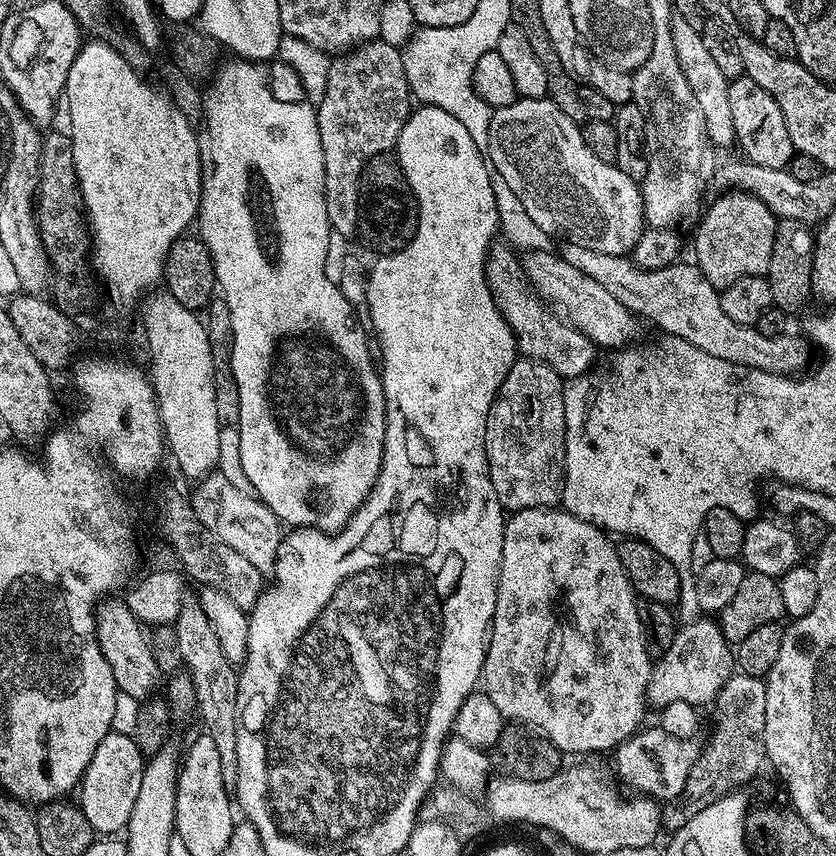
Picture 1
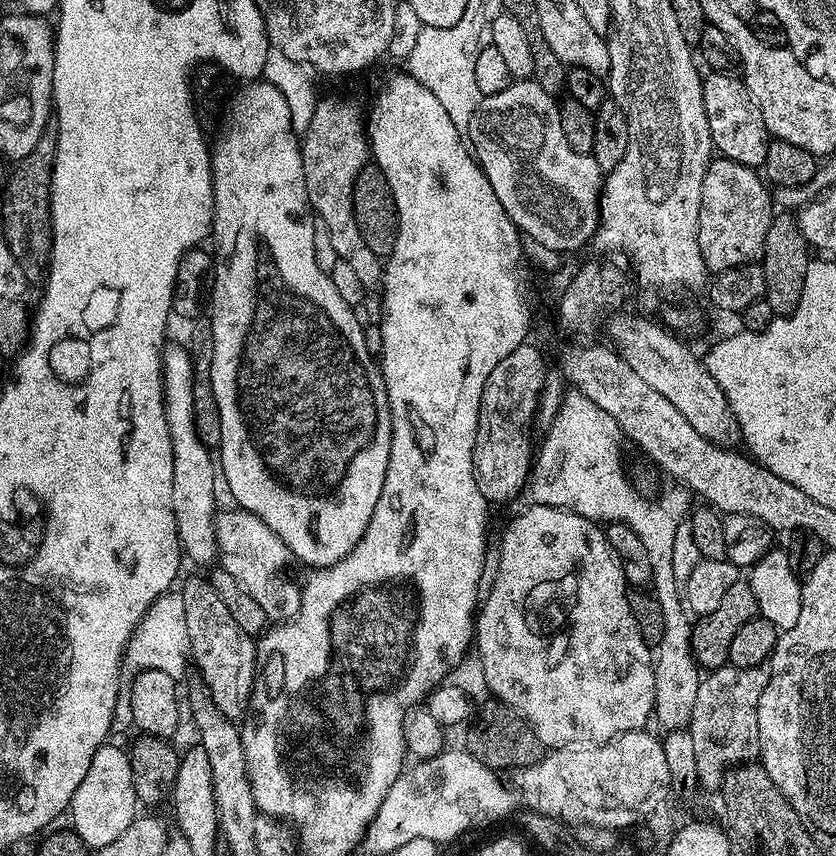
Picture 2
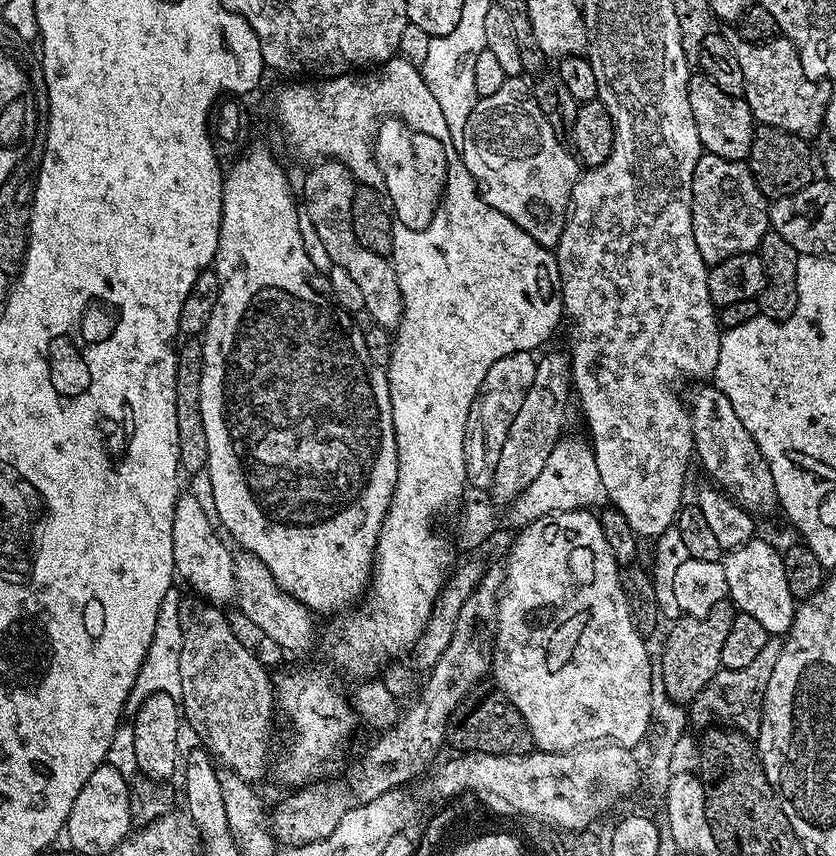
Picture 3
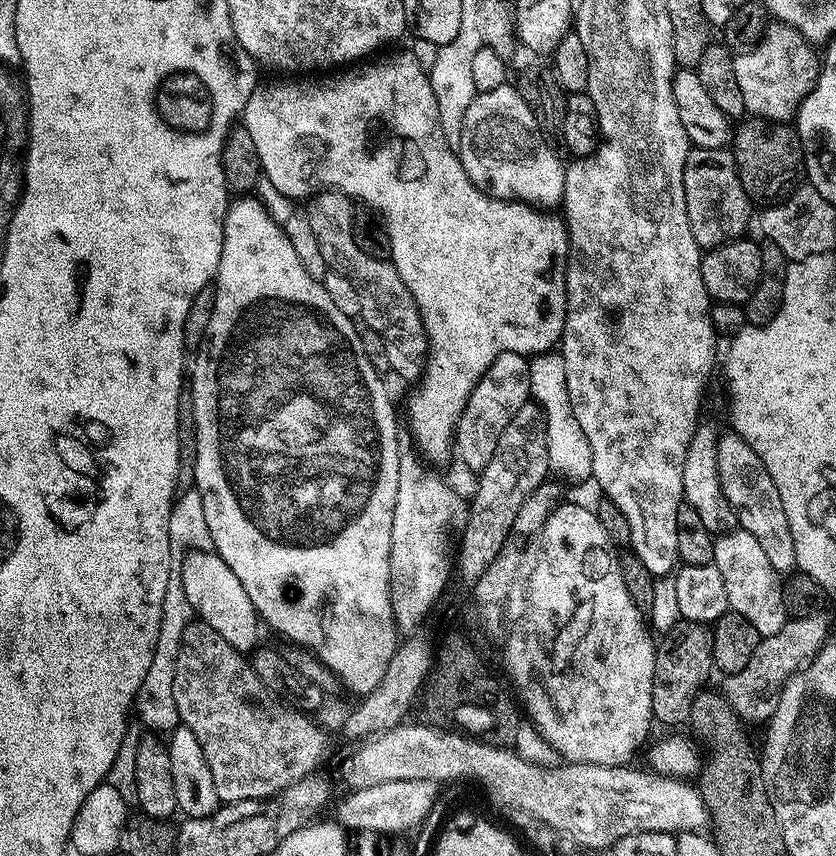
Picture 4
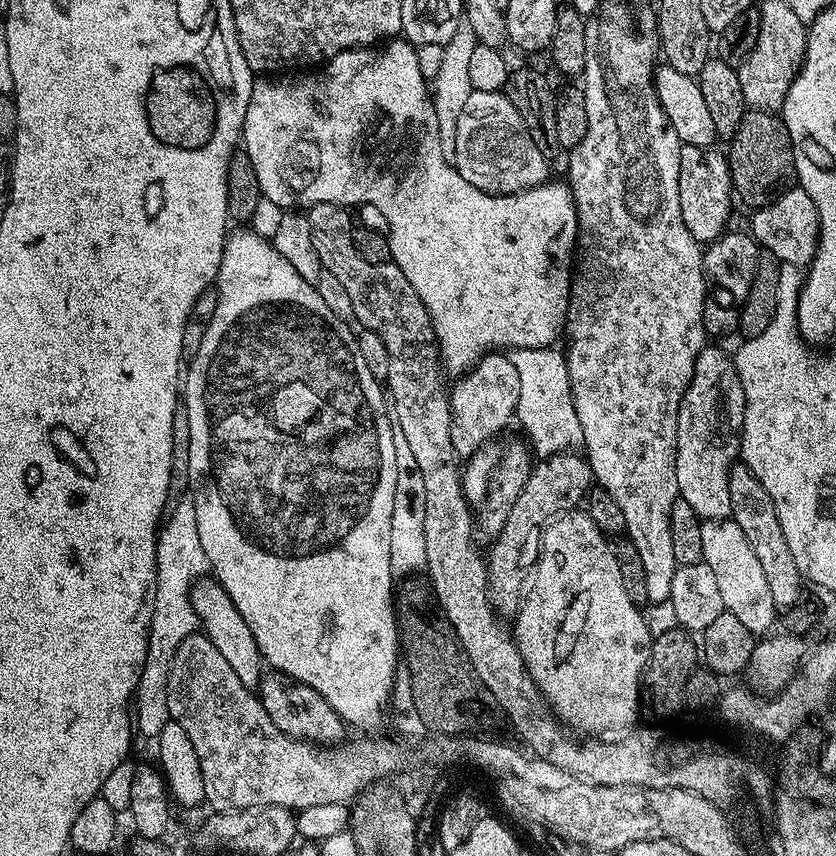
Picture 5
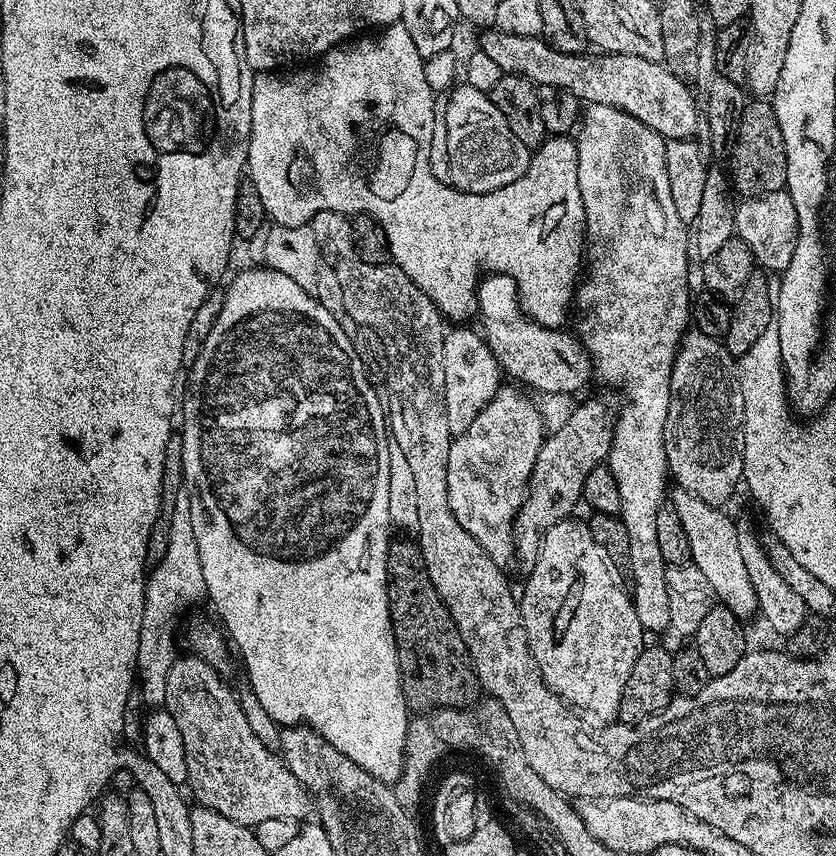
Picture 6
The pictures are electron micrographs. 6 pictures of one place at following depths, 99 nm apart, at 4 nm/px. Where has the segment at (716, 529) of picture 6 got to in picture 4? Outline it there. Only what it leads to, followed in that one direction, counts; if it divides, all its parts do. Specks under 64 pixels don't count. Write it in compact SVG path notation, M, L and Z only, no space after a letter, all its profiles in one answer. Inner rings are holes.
M729 530L717 535L715 541L712 563L718 574L722 574L729 609L742 614L742 618L746 618L746 622L750 622L750 626L754 626L754 630L758 630L762 638L778 634L778 630L782 630L782 626L790 618L784 601L784 580L781 573L770 566L766 550L762 550L758 538L743 530Z

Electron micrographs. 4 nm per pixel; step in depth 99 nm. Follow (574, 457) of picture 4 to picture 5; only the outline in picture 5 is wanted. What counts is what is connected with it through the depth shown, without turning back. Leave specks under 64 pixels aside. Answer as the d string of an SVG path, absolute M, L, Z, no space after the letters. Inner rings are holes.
M514 348L508 354L518 370L519 396L515 419L528 432L531 451L539 459L548 459L581 443L581 423L578 422L573 392L570 390L568 361L558 348Z

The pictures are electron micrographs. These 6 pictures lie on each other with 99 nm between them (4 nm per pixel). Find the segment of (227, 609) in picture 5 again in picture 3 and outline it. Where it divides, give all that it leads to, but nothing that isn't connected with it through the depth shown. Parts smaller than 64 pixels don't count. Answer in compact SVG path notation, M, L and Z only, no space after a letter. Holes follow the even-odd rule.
M184 494L177 499L174 510L174 566L177 577L181 581L184 579L197 597L224 606L228 599L236 596L236 561L234 552L224 545L225 537L219 531L212 532L212 524L214 528L209 509L202 507L195 495Z

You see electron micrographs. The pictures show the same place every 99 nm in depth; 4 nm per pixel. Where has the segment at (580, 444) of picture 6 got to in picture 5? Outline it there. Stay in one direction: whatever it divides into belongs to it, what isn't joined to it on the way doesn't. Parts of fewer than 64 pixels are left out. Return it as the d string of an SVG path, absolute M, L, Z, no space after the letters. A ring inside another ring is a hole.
M569 450L559 452L548 459L541 459L533 467L530 478L526 478L526 486L522 486L522 494L518 494L518 502L506 517L506 526L502 526L502 534L491 541L489 552L486 552L488 565L488 597L492 606L501 617L512 618L520 611L522 597L530 584L536 562L540 558L540 543L544 540L544 529L558 516L573 511L576 504L587 497L593 487L592 468L583 455L575 456Z

